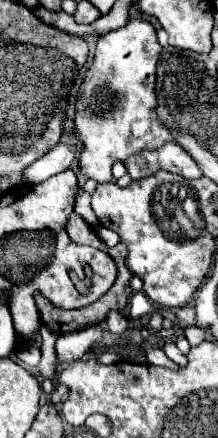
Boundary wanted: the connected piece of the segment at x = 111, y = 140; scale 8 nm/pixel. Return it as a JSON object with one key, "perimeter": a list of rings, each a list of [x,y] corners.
{"perimeter":[[[133,18],[127,26],[107,32],[99,38],[95,58],[91,68],[87,70],[85,82],[81,86],[79,98],[77,98],[77,116],[75,116],[75,130],[83,140],[83,152],[79,154],[79,166],[81,172],[87,178],[93,178],[97,182],[109,182],[111,166],[115,160],[125,162],[135,152],[141,152],[145,148],[159,148],[165,142],[171,142],[171,134],[165,128],[165,124],[157,118],[157,100],[155,100],[155,68],[159,60],[161,44],[157,42],[157,30],[151,22],[143,18]]]}

